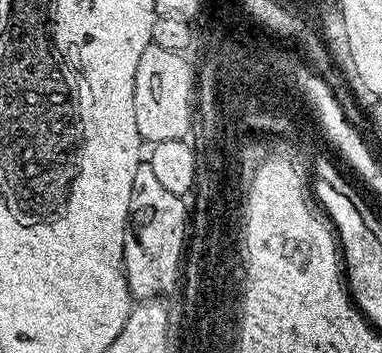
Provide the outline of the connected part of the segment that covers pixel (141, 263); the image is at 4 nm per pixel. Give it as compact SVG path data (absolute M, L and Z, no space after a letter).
M148 163L136 167L136 179L132 179L132 199L130 200L130 220L124 243L124 263L126 282L131 298L158 299L174 284L180 281L180 266L184 261L184 250L188 245L188 201L185 196L172 194L156 179L155 172Z

